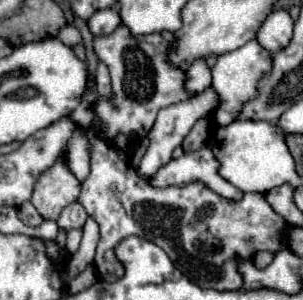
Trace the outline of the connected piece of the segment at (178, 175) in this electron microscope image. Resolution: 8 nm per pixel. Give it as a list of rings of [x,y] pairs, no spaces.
[[[200,148],[198,152],[186,152],[180,158],[172,158],[168,164],[164,164],[152,178],[152,186],[186,186],[190,182],[204,182],[208,188],[212,188],[216,194],[230,198],[230,200],[240,200],[244,194],[234,188],[228,180],[222,180],[218,172],[218,160],[214,160],[214,154],[210,148]]]

